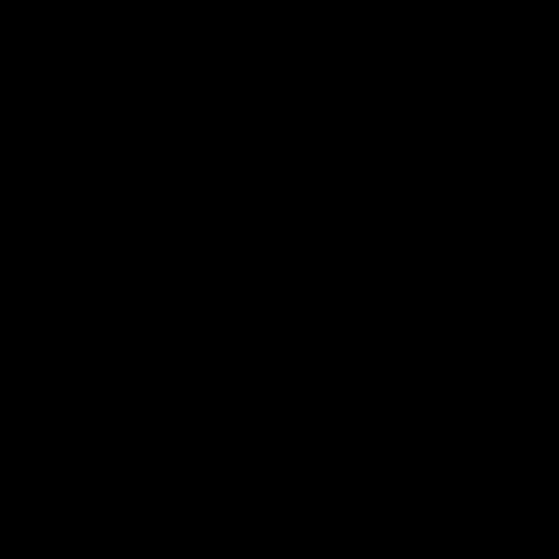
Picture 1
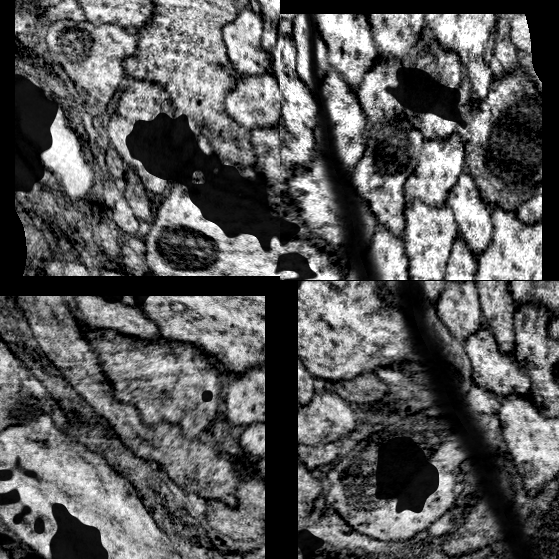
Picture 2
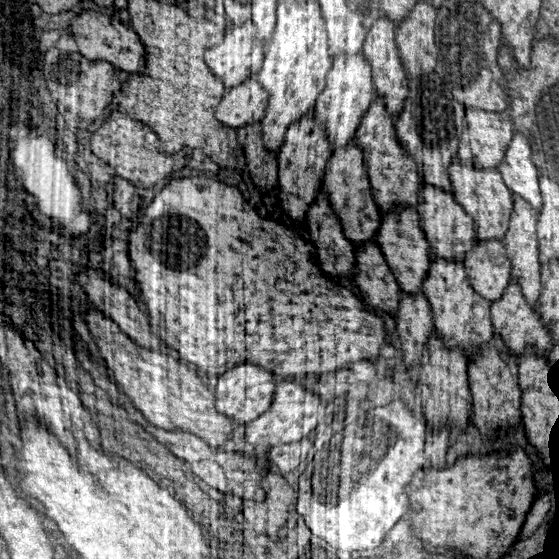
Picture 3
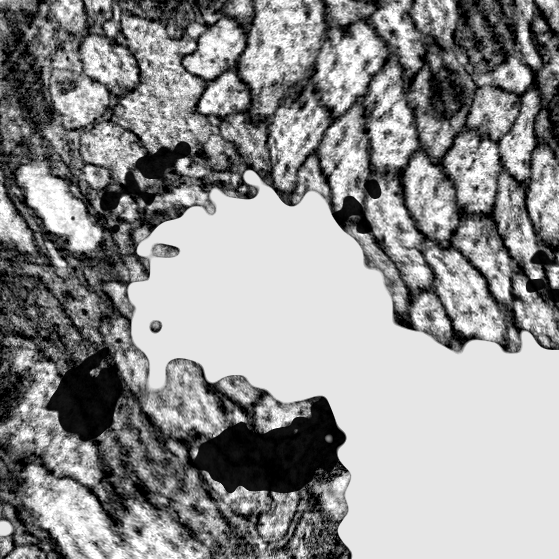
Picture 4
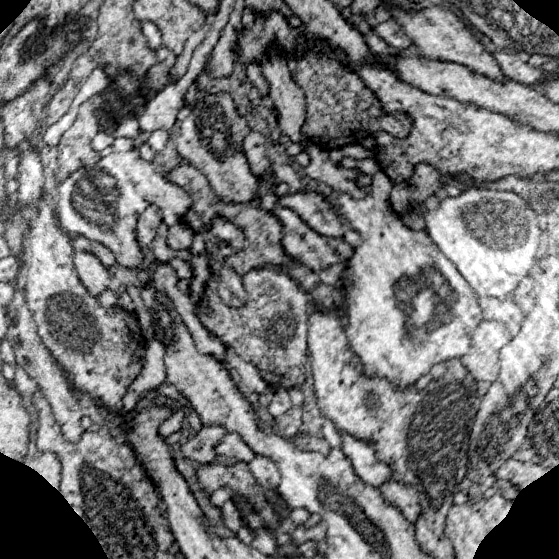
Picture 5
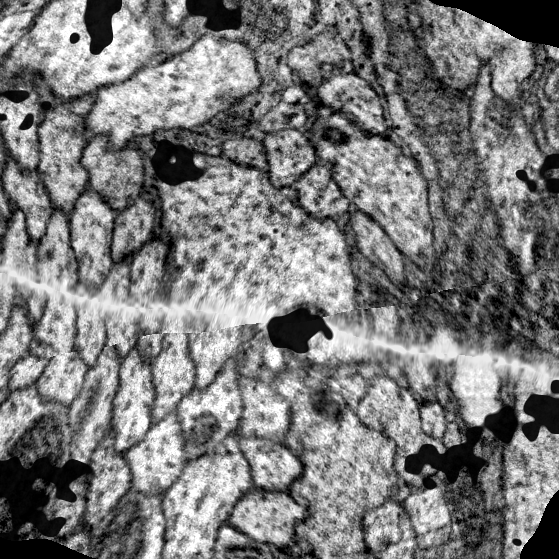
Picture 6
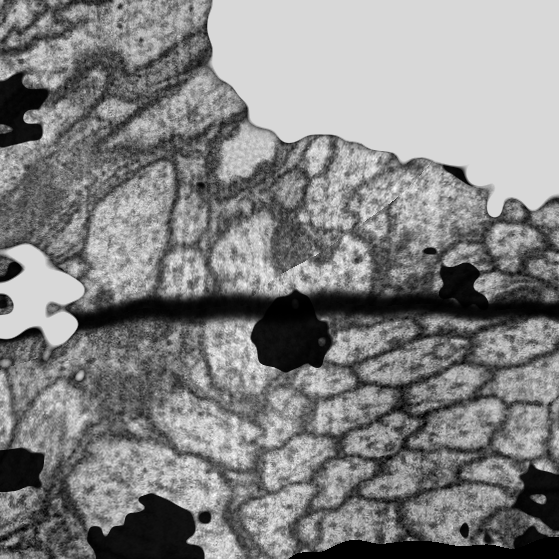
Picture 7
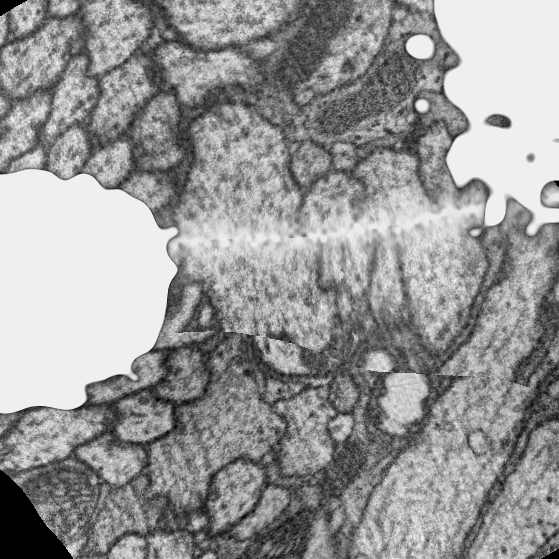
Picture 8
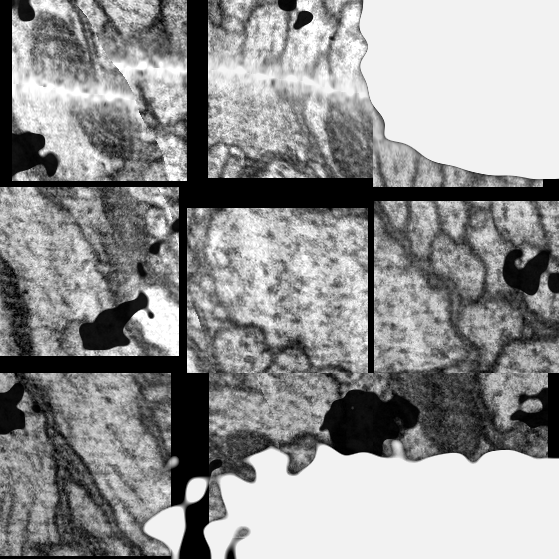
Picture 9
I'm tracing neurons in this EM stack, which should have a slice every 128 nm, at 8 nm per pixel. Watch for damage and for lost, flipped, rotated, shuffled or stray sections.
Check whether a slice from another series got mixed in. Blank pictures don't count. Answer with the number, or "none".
5

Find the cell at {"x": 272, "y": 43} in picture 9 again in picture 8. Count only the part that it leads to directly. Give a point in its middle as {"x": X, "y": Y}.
{"x": 144, "y": 419}

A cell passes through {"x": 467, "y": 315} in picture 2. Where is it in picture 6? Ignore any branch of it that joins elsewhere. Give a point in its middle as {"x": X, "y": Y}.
{"x": 58, "y": 268}

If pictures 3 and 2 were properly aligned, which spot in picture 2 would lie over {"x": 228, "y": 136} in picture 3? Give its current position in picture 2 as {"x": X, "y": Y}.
{"x": 244, "y": 127}

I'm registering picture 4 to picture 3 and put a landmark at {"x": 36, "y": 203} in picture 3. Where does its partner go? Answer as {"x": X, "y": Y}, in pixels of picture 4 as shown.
{"x": 22, "y": 202}

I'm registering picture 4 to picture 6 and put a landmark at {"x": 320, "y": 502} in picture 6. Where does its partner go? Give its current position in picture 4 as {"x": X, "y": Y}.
{"x": 186, "y": 82}

